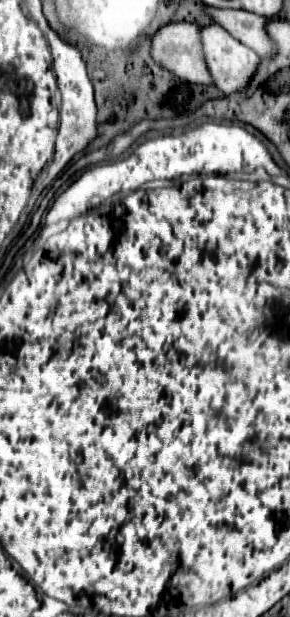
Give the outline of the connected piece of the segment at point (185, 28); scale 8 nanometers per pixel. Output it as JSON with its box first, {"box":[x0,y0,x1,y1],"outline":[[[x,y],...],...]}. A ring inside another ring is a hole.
{"box":[152,22,212,84],"outline":[[[188,22],[162,26],[152,36],[152,60],[180,80],[192,84],[212,84],[210,72],[206,72],[206,64],[202,60],[198,32],[200,26]]]}

